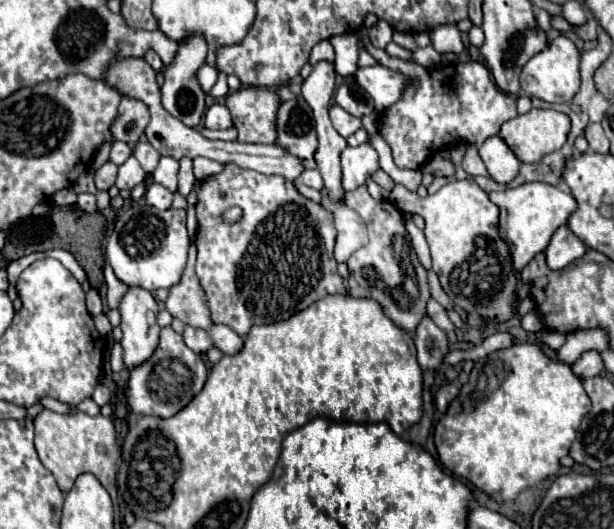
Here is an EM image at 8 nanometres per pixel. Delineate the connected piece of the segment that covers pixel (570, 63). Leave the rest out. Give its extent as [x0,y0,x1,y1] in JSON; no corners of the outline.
[519,35,581,103]

